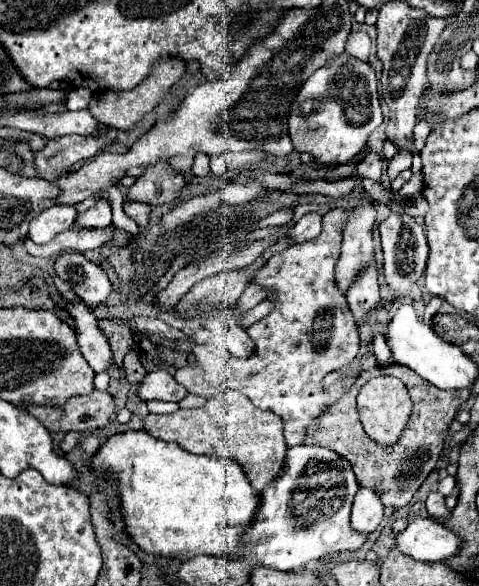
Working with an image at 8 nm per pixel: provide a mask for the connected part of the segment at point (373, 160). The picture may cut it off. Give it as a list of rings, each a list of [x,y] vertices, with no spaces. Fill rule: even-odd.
[[[370,151],[364,155],[364,159],[358,163],[358,175],[372,179],[372,181],[380,181],[382,175],[382,159],[378,153]]]

